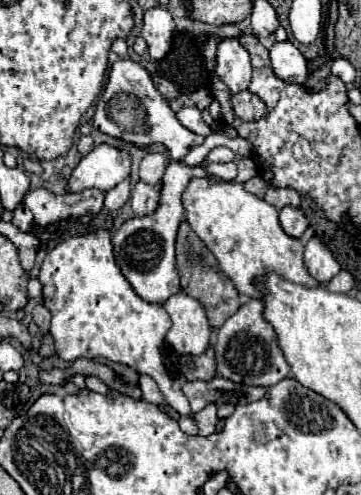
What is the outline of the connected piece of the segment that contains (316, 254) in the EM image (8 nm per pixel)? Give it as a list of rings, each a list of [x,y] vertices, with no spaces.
[[[313,237],[305,247],[305,267],[309,275],[321,285],[327,285],[341,271],[331,251],[317,237]]]

